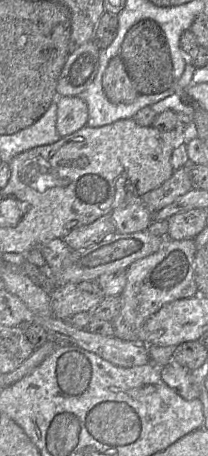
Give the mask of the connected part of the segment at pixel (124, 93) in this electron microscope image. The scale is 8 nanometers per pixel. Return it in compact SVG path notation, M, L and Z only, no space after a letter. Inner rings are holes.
M118 57L109 62L103 75L102 87L107 98L116 104L129 104L139 96Z

